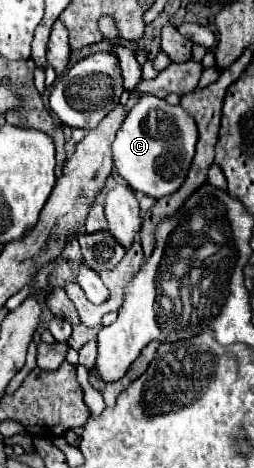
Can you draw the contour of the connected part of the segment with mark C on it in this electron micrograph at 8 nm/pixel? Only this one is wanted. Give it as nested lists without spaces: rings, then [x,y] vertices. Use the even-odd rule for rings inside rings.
[[[148,94],[134,104],[122,128],[118,130],[112,144],[112,160],[120,176],[132,186],[134,192],[142,192],[152,198],[164,198],[182,186],[194,158],[198,137],[196,120],[188,116],[182,106],[170,106],[166,100]],[[176,154],[178,162],[174,162]]]

